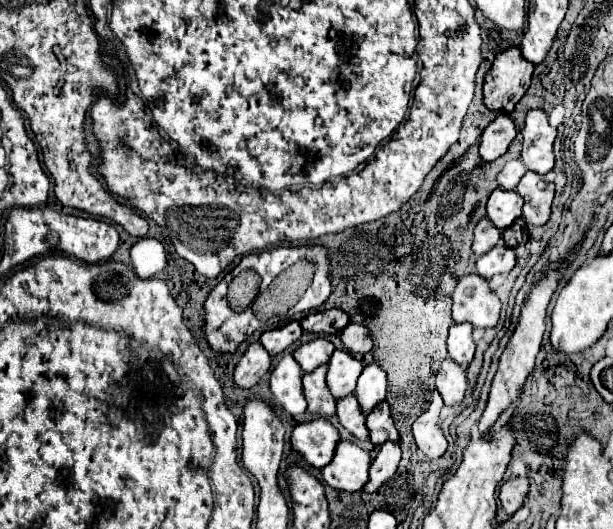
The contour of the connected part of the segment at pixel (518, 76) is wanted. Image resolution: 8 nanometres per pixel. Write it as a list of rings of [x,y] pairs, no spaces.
[[[519,48],[497,54],[483,82],[485,106],[493,112],[511,114],[529,88],[533,68],[535,66],[521,56]]]

